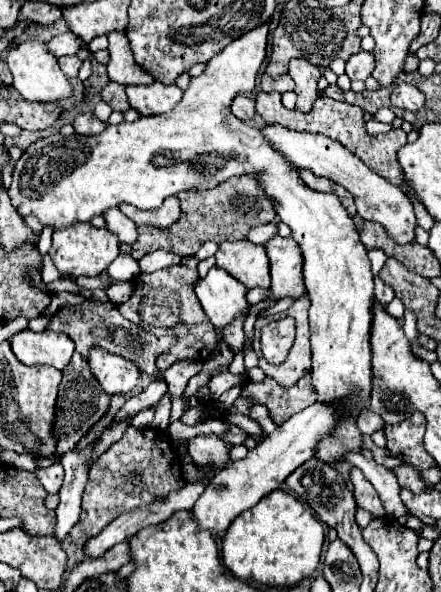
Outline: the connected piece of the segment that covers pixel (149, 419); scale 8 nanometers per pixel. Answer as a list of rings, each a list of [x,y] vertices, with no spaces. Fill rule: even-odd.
[[[143,410],[143,412],[139,412],[139,414],[131,420],[131,426],[137,428],[137,430],[151,428],[151,424],[153,424],[153,410]]]

